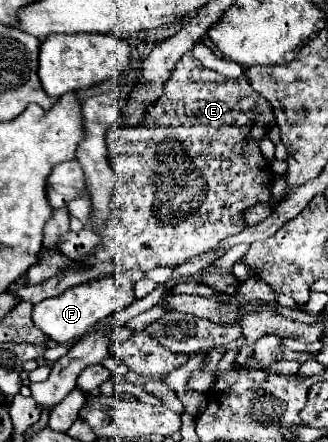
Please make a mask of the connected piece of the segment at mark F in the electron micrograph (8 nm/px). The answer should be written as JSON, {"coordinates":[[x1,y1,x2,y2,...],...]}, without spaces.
{"coordinates":[[112,274,106,278,98,278,94,282,78,284,64,294,56,298,46,298,40,304,34,304,34,324,48,334,54,342,68,342,76,336,82,336,90,326,94,326,98,320,104,320,116,310,122,310,130,306,136,300,134,296,134,282,128,280,124,274]]}

